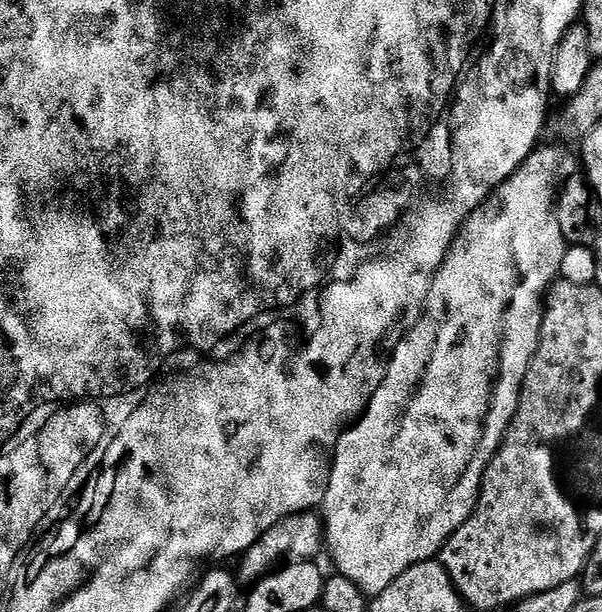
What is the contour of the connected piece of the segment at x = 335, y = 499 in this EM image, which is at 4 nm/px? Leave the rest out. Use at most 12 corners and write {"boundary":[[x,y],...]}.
{"boundary":[[576,154],[467,216],[335,444],[363,593],[473,515],[569,248]]}

